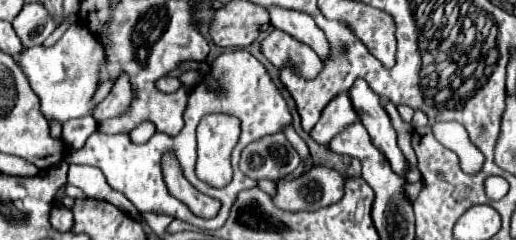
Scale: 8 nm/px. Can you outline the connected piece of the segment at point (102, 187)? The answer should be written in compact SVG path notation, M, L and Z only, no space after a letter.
M71 164L69 166L69 184L81 188L85 192L85 196L93 196L93 198L103 198L105 202L111 202L113 206L117 206L119 210L129 215L133 219L137 219L139 211L133 205L131 200L127 200L125 194L113 190L103 172L95 166L81 166L81 164Z

